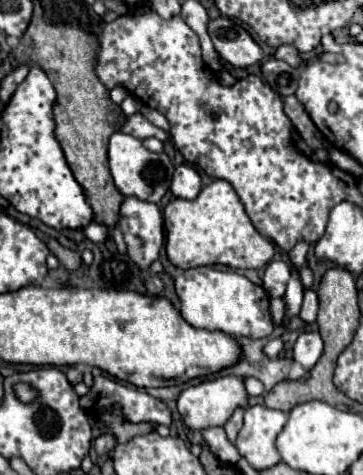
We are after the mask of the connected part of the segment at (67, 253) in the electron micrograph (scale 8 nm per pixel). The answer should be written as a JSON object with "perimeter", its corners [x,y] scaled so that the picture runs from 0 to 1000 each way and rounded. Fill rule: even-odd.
{"perimeter":[[[140,501],[140,505],[129,509],[129,518],[135,518],[135,526],[152,535],[152,543],[157,543],[185,568],[212,568],[212,564],[223,560],[223,539],[218,539],[212,531],[190,526],[190,522],[174,522],[152,501]]]}

